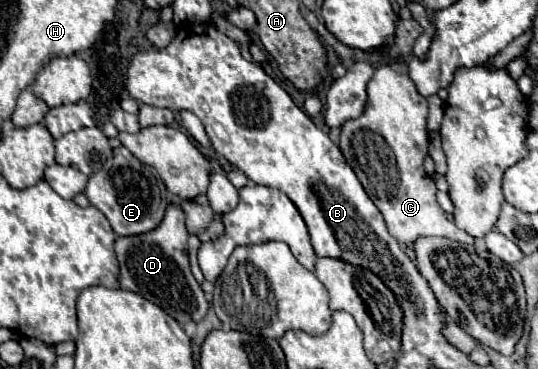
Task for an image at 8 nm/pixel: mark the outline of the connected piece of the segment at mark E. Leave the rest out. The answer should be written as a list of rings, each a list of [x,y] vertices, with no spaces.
[[[124,147],[116,149],[112,167],[108,171],[102,169],[88,179],[84,195],[94,207],[98,207],[108,217],[112,229],[120,237],[142,235],[142,233],[156,229],[168,207],[168,191],[162,179],[158,177],[156,169],[138,161]]]

